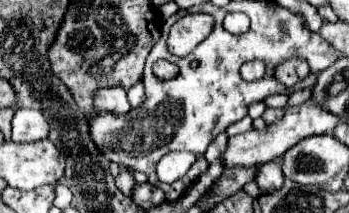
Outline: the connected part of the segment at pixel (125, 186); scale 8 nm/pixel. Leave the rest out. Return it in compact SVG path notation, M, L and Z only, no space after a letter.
M120 171L120 175L116 177L116 187L124 193L124 195L132 195L132 189L134 189L134 185L136 185L136 181L132 179L132 175L128 173L128 171Z

